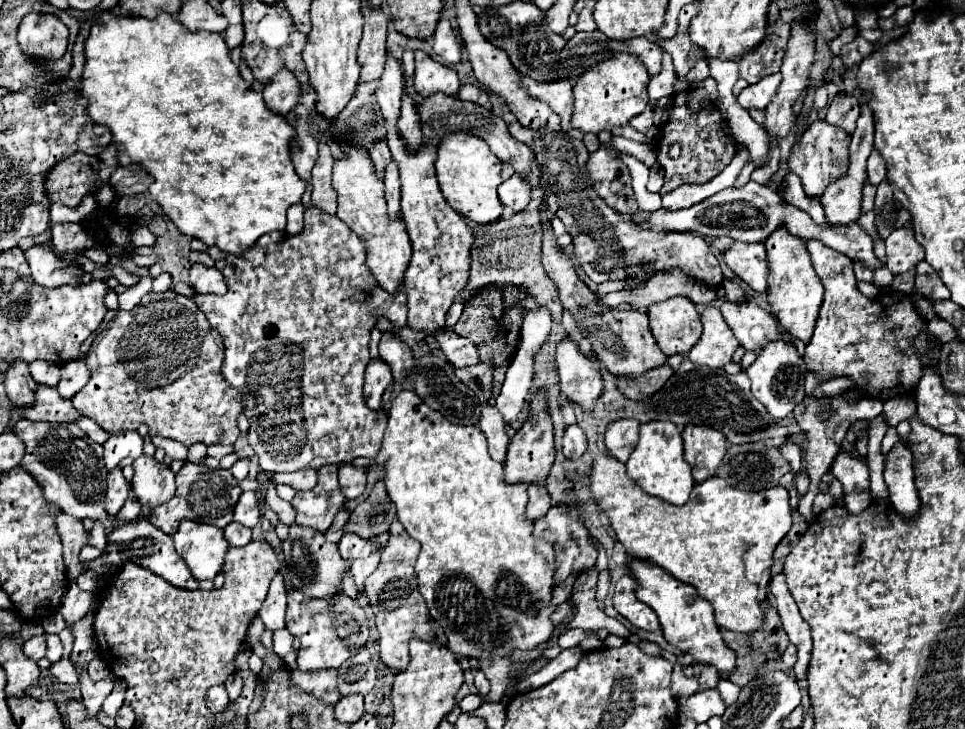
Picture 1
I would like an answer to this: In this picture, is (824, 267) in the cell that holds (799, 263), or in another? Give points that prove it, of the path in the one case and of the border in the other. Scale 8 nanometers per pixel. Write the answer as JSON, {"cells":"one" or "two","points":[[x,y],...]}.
{"cells":"two","points":[[805,240],[805,247],[807,247],[807,251],[810,253],[815,273],[821,279],[824,287],[824,299],[816,321]]}

